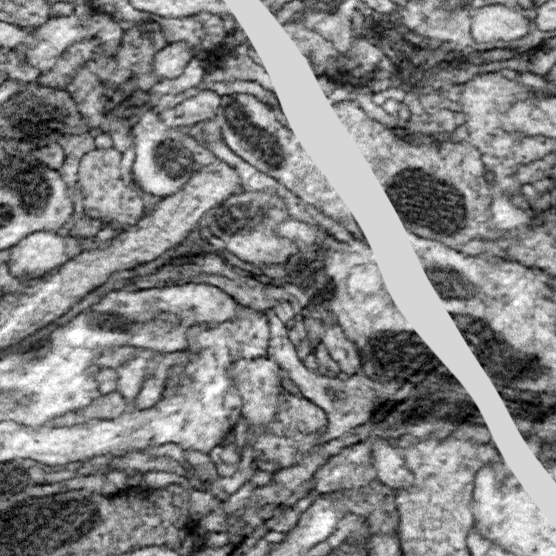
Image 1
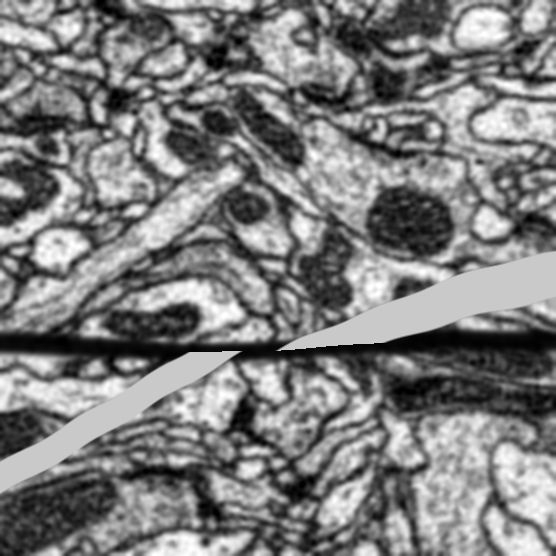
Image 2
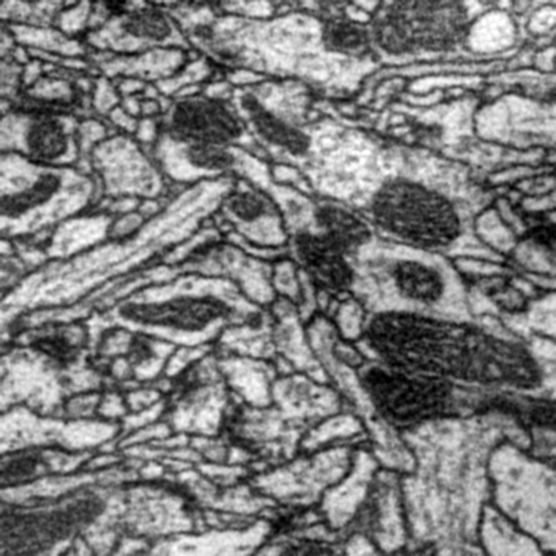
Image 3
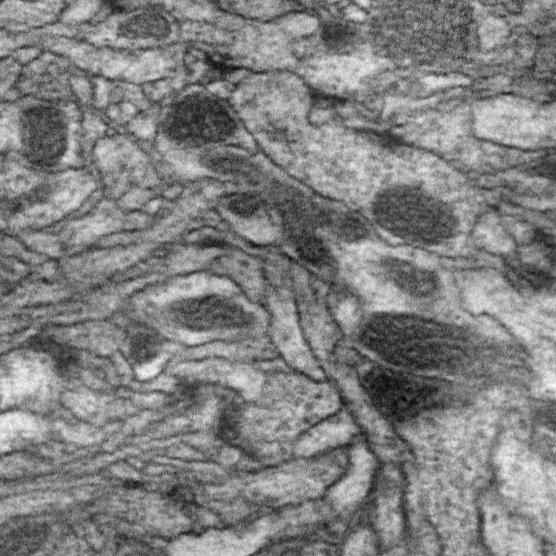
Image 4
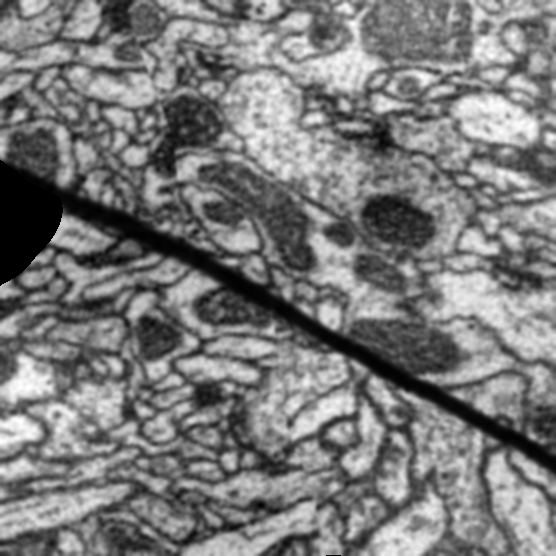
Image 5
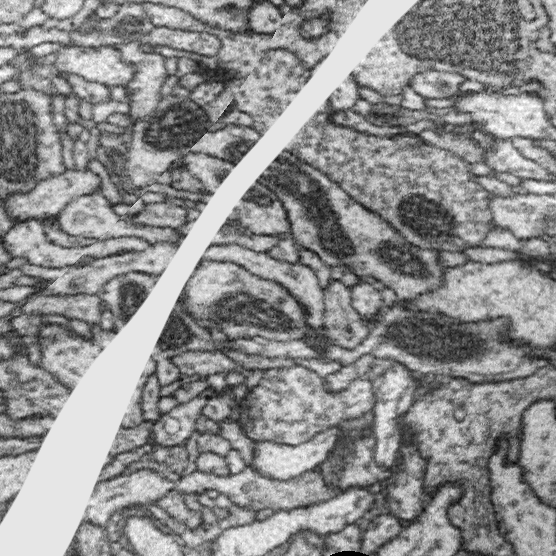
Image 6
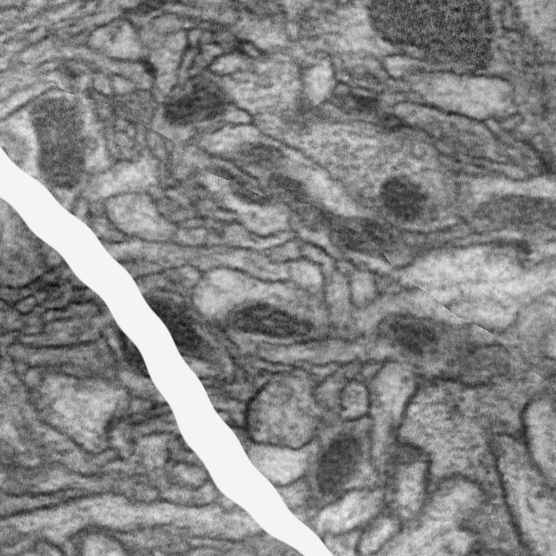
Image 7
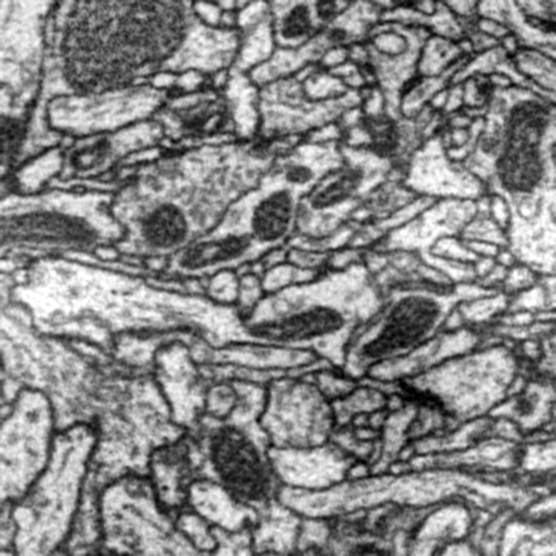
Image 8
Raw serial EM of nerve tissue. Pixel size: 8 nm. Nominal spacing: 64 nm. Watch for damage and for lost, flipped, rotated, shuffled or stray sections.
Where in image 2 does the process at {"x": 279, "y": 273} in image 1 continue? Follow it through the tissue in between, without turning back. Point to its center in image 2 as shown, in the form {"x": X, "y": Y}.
{"x": 267, "y": 264}

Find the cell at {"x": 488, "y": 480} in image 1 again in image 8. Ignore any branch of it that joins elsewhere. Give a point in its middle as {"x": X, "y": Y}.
{"x": 21, "y": 450}

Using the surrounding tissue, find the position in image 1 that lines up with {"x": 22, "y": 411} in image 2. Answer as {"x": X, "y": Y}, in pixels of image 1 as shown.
{"x": 12, "y": 460}

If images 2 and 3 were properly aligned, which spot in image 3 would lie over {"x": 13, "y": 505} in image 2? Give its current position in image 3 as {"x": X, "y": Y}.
{"x": 7, "y": 516}

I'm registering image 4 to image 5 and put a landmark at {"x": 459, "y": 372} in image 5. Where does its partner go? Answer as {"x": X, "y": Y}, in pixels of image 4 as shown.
{"x": 471, "y": 366}

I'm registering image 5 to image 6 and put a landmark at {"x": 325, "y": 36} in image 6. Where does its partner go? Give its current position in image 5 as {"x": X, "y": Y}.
{"x": 316, "y": 53}

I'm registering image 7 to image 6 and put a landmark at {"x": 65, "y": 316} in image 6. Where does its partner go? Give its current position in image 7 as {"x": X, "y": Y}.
{"x": 71, "y": 367}

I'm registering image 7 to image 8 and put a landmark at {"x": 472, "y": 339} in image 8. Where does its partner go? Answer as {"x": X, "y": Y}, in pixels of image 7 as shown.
{"x": 77, "y": 362}

